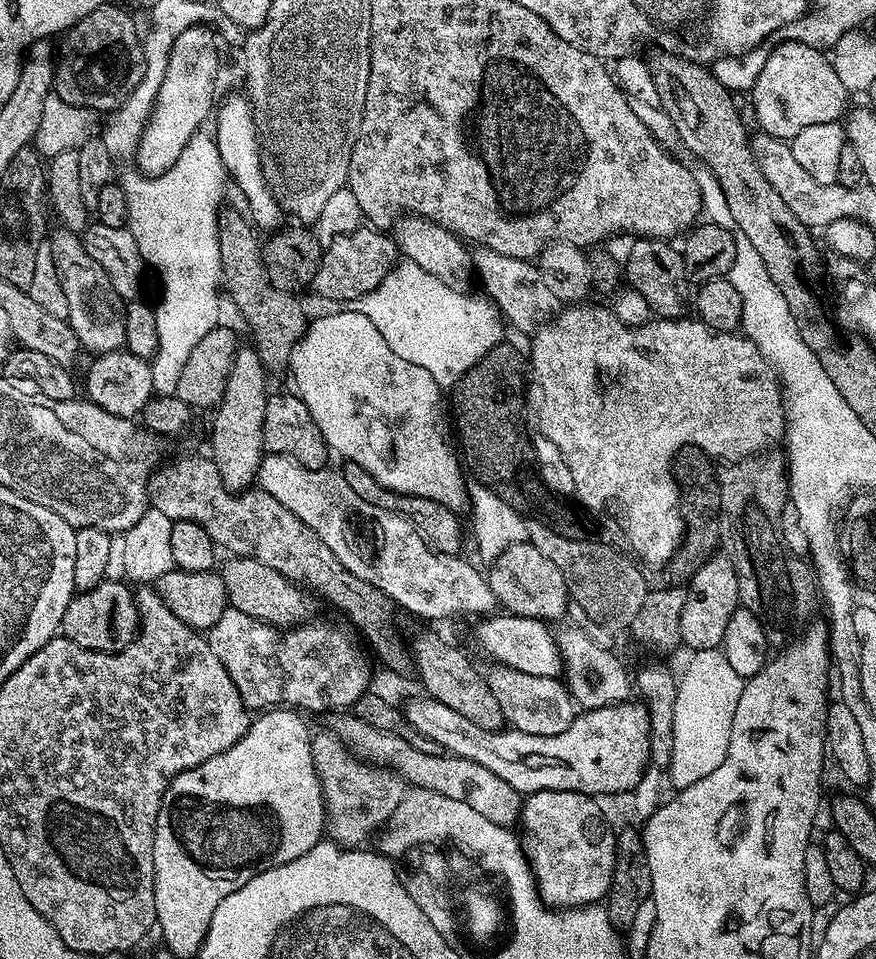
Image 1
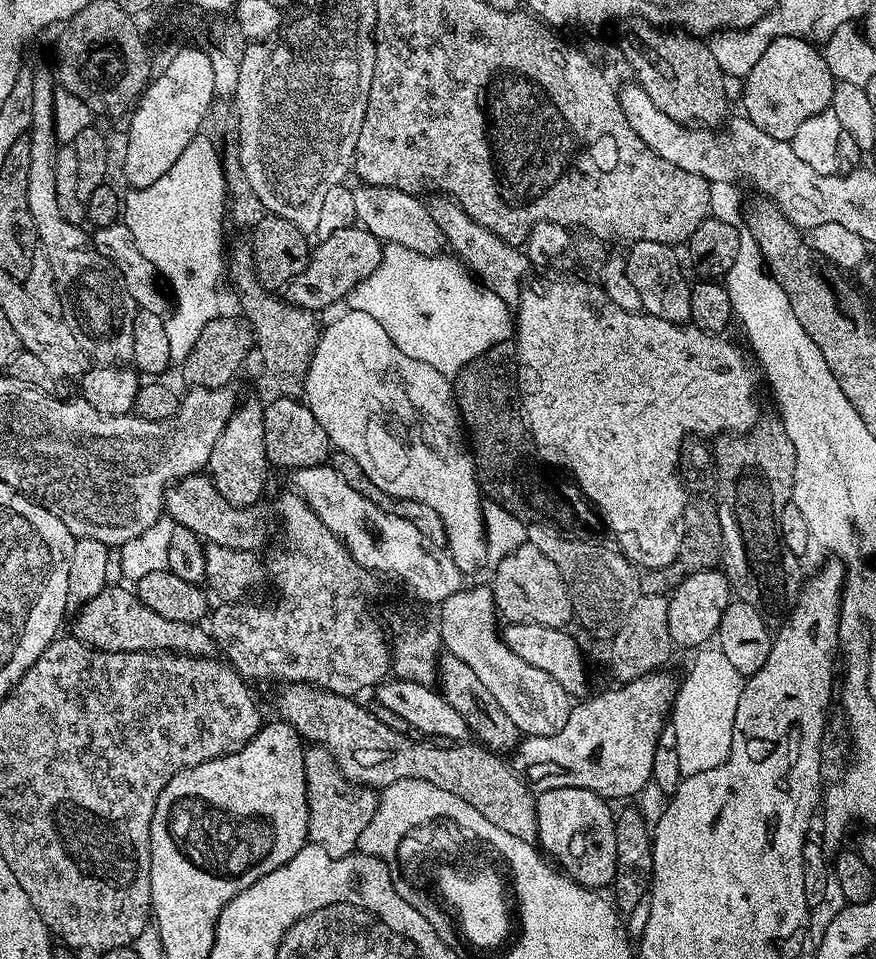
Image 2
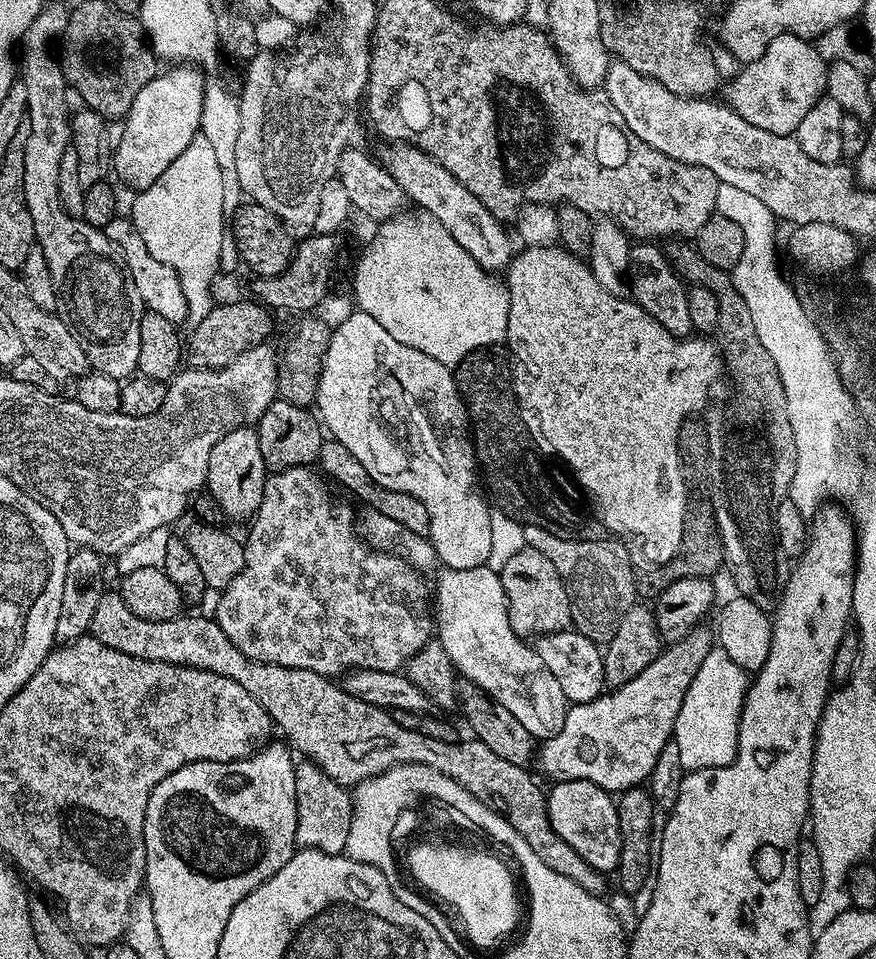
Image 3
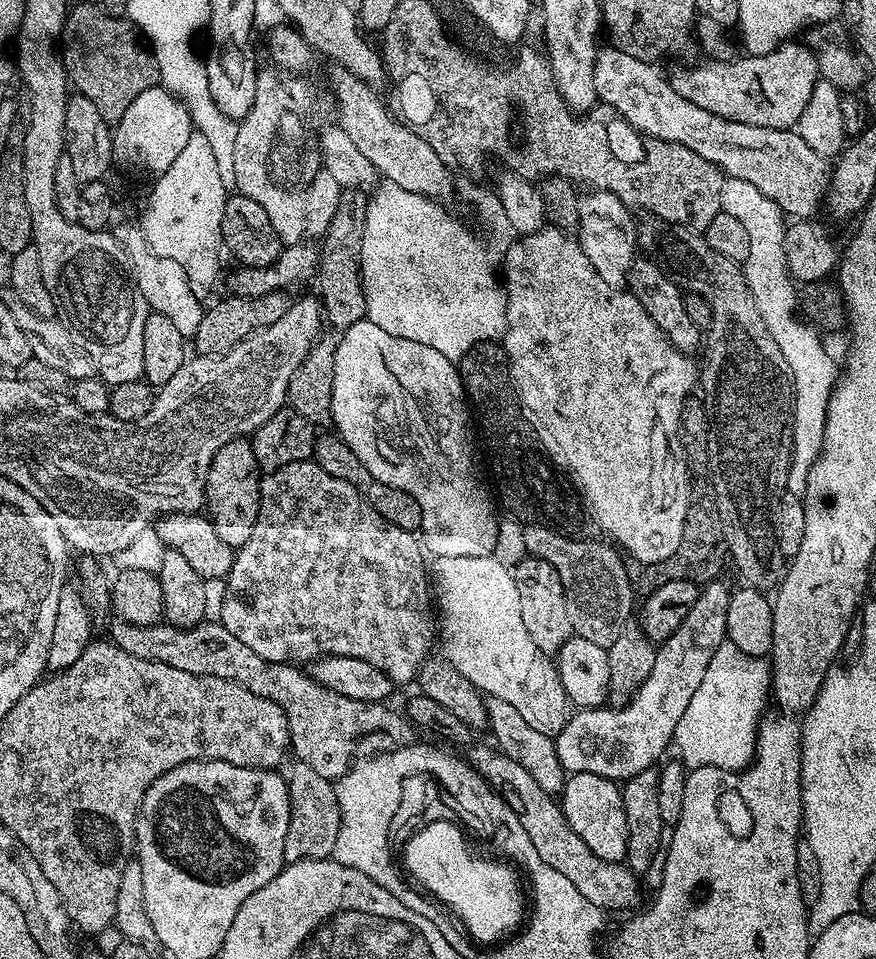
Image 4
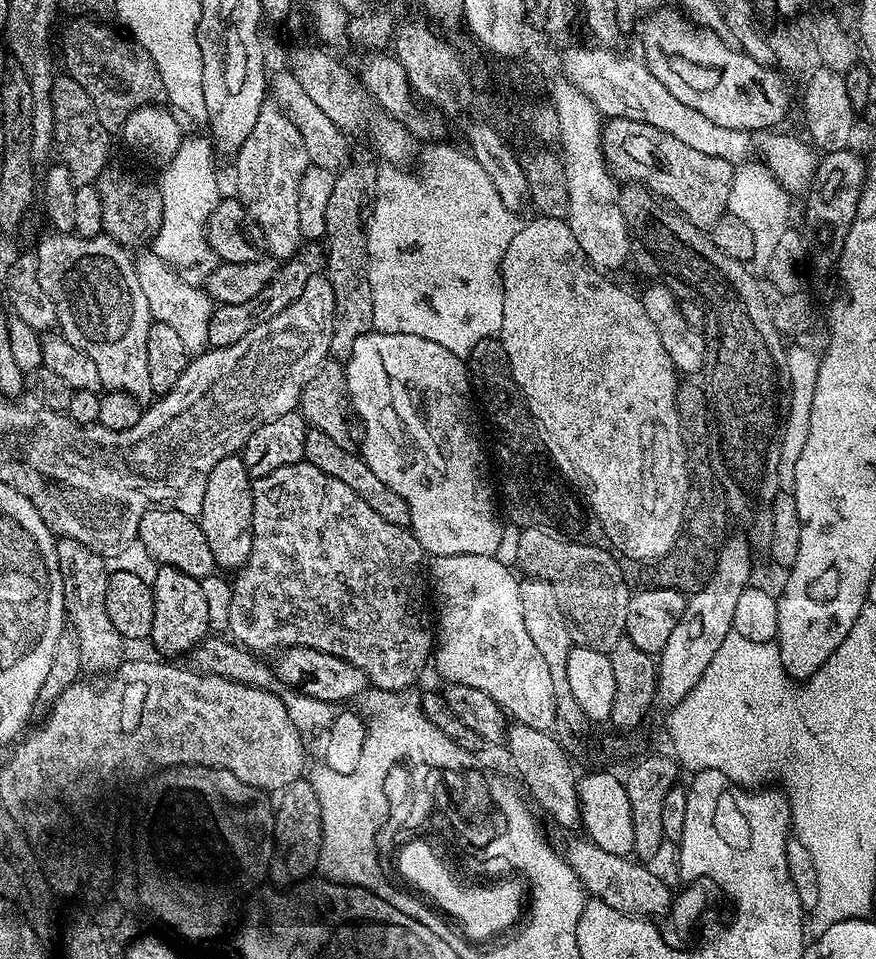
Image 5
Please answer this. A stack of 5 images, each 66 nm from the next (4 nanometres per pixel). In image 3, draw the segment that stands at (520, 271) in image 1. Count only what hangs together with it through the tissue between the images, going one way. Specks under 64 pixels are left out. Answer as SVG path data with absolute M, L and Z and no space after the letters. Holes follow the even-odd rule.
M396 142L389 148L392 149L385 154L382 164L394 182L398 182L405 197L411 203L413 200L419 211L429 212L435 220L442 222L450 238L454 238L454 242L458 242L458 246L462 246L462 250L466 250L466 254L470 254L470 258L474 258L474 262L478 262L485 272L503 273L514 255L513 237L510 232L508 237L504 229L507 227L496 220L486 206L482 206L482 202L478 202L478 198L474 198L474 194L470 194L466 186L462 186L462 182L458 182L433 156L408 142Z

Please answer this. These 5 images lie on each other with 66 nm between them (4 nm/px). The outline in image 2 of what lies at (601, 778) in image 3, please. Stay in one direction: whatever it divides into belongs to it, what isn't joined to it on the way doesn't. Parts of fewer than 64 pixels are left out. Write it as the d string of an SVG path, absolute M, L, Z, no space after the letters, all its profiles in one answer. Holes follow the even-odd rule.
M667 671L652 672L629 684L612 686L609 692L600 692L593 700L581 699L573 703L570 718L558 734L549 736L524 736L510 756L510 765L517 774L522 774L529 785L537 789L581 788L603 796L609 802L636 796L644 787L652 784L654 770L654 746L658 746L658 734L669 719L676 702L677 681L667 676Z

